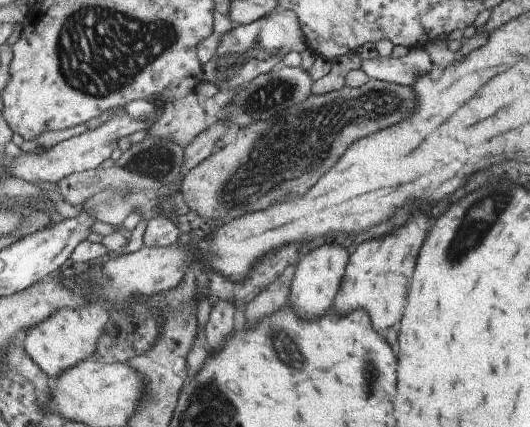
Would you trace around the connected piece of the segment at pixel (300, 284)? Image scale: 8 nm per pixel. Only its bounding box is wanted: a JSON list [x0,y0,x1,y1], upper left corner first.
[290,245,351,318]

